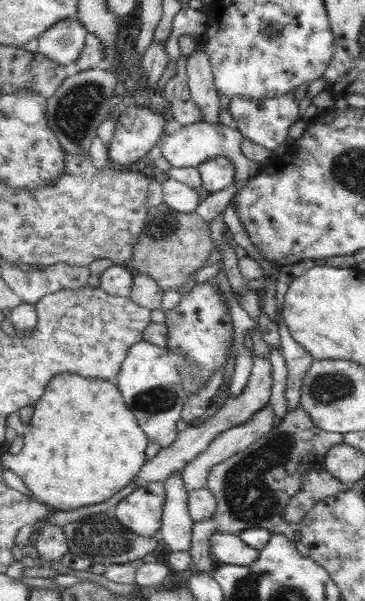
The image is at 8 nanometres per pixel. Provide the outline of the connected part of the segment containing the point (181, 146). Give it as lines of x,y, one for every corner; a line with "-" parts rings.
206,121
195,122
194,124
183,125
175,133
168,134
160,143
161,154
166,158
166,161
174,168
197,167
202,162
207,161
214,156
225,156
229,158
237,169
235,183
237,184
237,192
240,192
245,184
255,176
258,176
265,166
259,162
250,160
244,156
242,143
245,136
237,129
229,128
217,122
210,124

